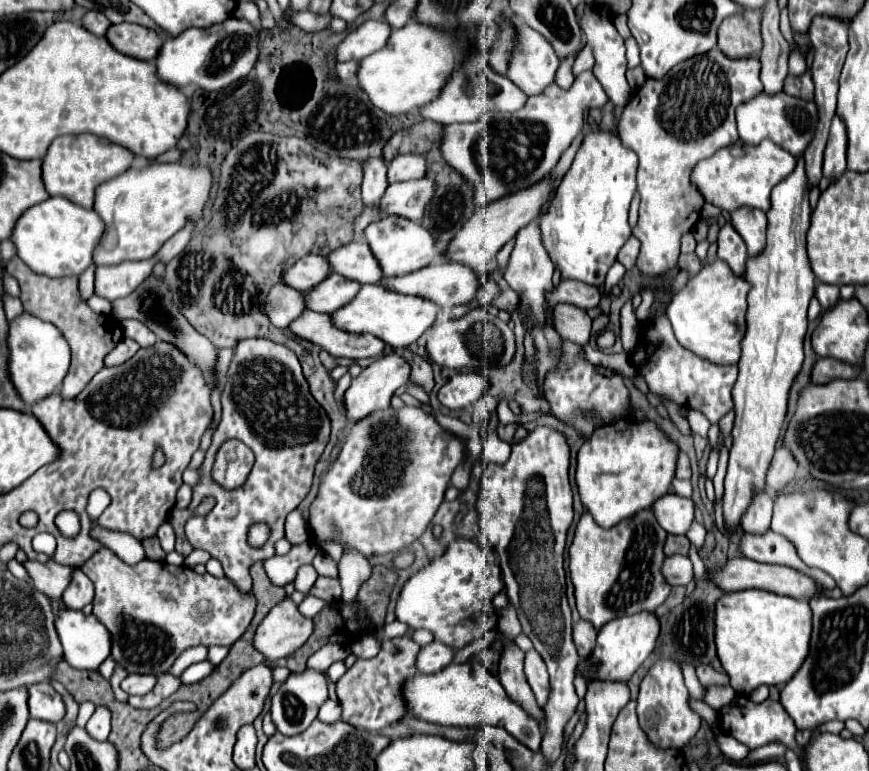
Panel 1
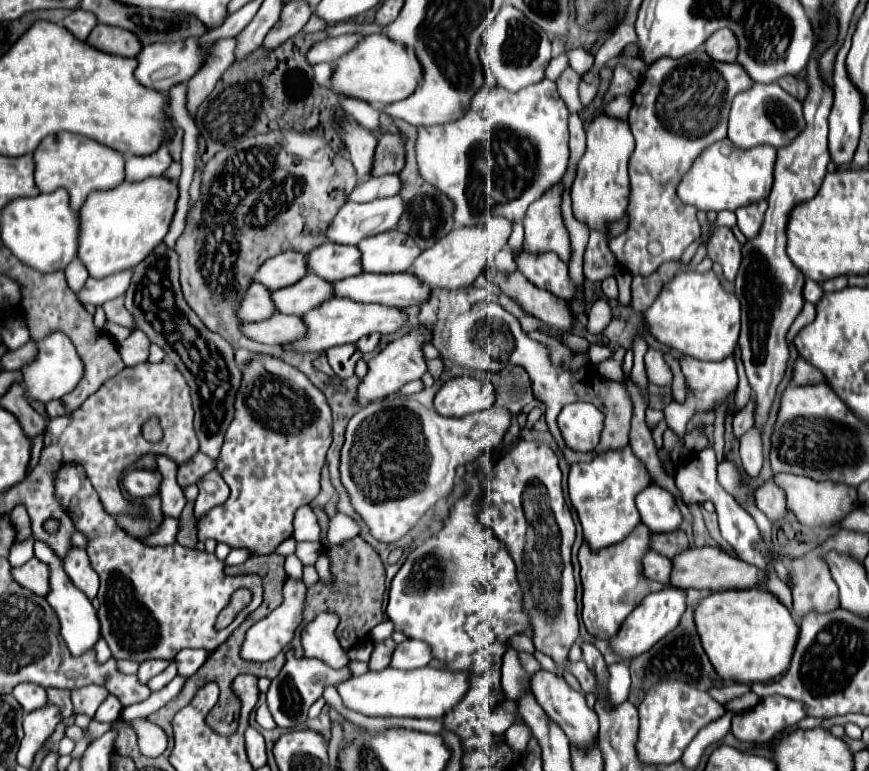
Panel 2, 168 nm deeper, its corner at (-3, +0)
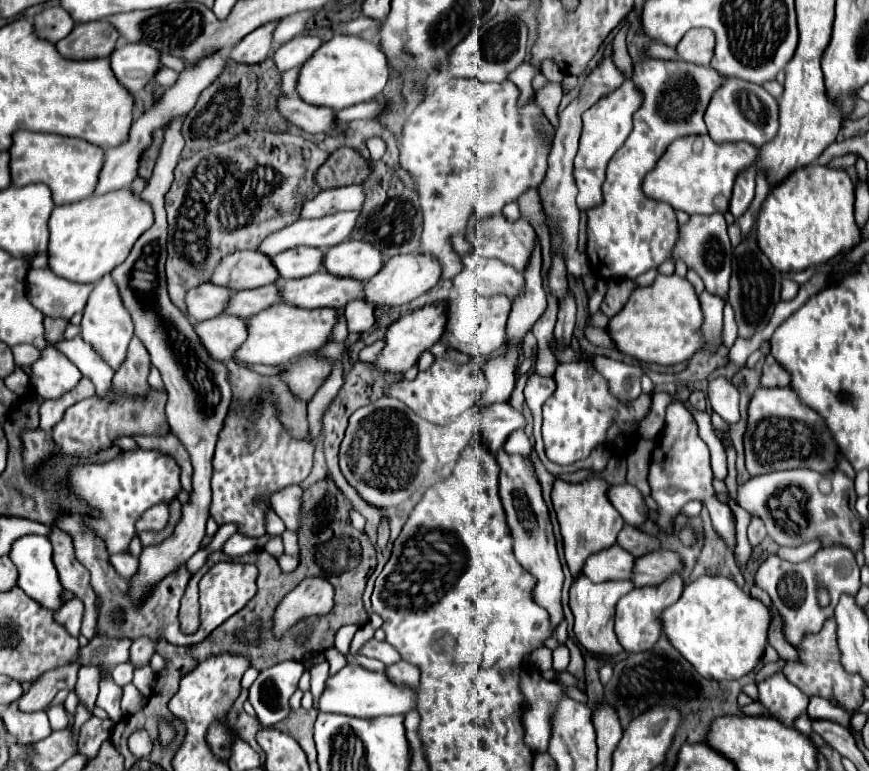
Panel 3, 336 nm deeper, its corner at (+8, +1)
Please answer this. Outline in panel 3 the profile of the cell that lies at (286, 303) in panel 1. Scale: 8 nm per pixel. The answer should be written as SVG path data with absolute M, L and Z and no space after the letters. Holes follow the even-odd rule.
M203 283L189 289L185 295L189 321L199 323L209 317L221 315L221 309L225 309L225 301L229 299L229 293L231 289L221 289L213 283Z

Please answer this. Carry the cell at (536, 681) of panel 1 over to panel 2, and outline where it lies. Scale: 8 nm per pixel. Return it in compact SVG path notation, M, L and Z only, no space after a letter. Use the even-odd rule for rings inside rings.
M538 670L530 676L530 690L536 696L538 704L544 708L544 712L566 732L566 736L570 738L570 744L576 744L580 748L586 748L596 736L598 736L598 716L594 710L590 710L586 706L584 694L574 692L564 678L546 672L546 670Z

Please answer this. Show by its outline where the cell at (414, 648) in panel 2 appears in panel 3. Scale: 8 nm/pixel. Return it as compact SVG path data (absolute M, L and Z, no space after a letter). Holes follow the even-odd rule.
M369 639L359 651L357 655L365 655L365 657L373 657L383 661L385 665L393 665L397 661L401 661L401 657L397 657L397 651L393 647L389 647L387 641L377 641L377 639Z

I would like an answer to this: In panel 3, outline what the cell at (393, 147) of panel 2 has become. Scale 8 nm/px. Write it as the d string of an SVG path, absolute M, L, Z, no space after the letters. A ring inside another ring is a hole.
M341 147L333 151L317 169L315 183L319 189L357 185L369 175L369 163L353 149Z

